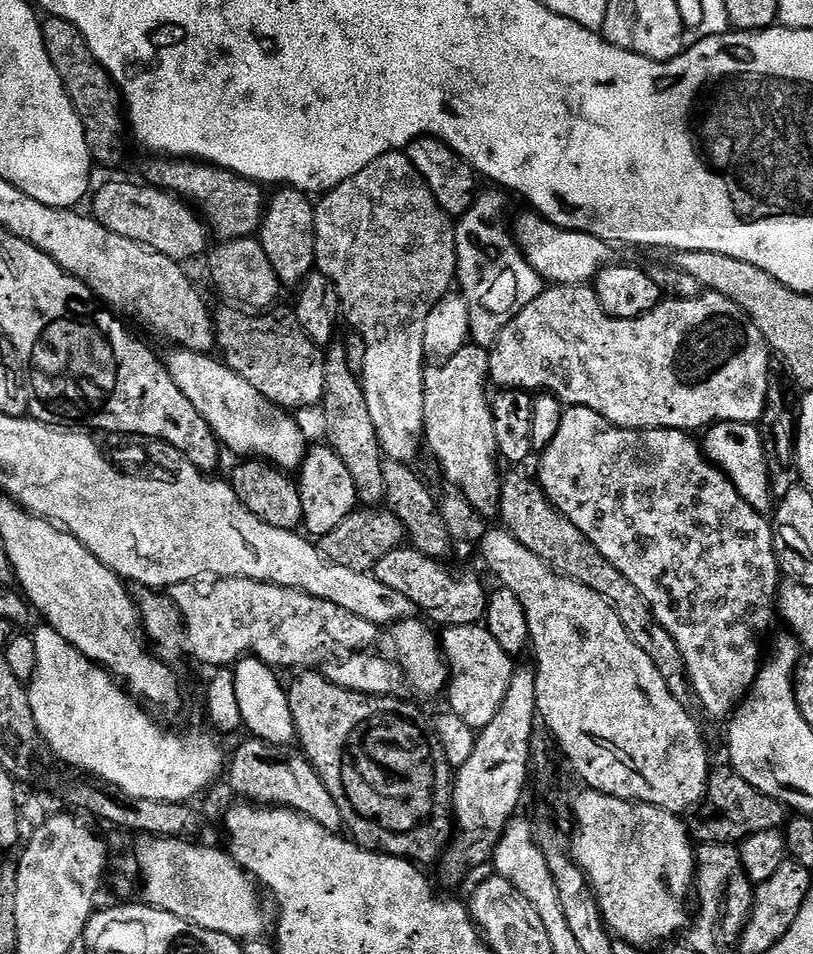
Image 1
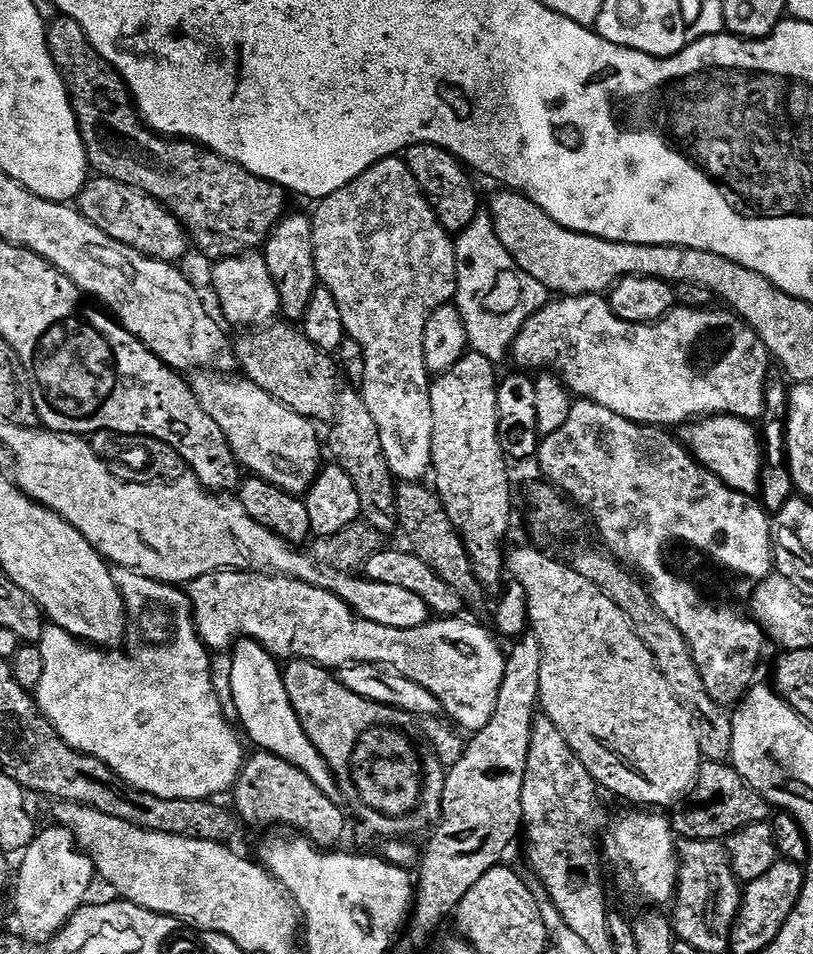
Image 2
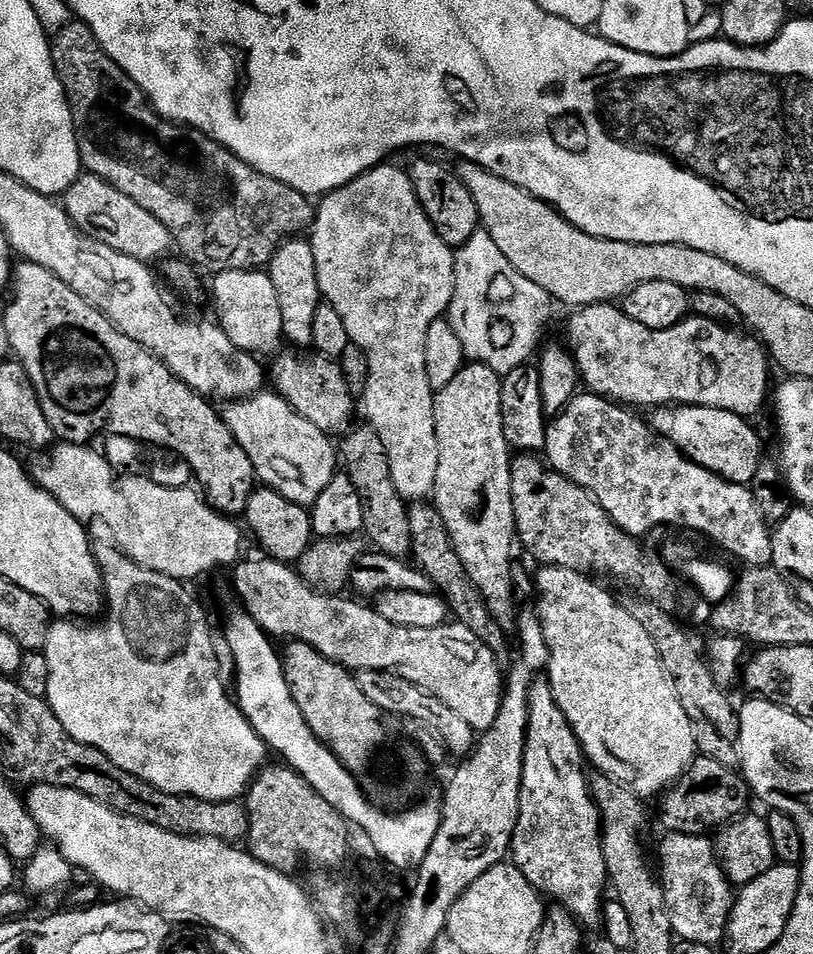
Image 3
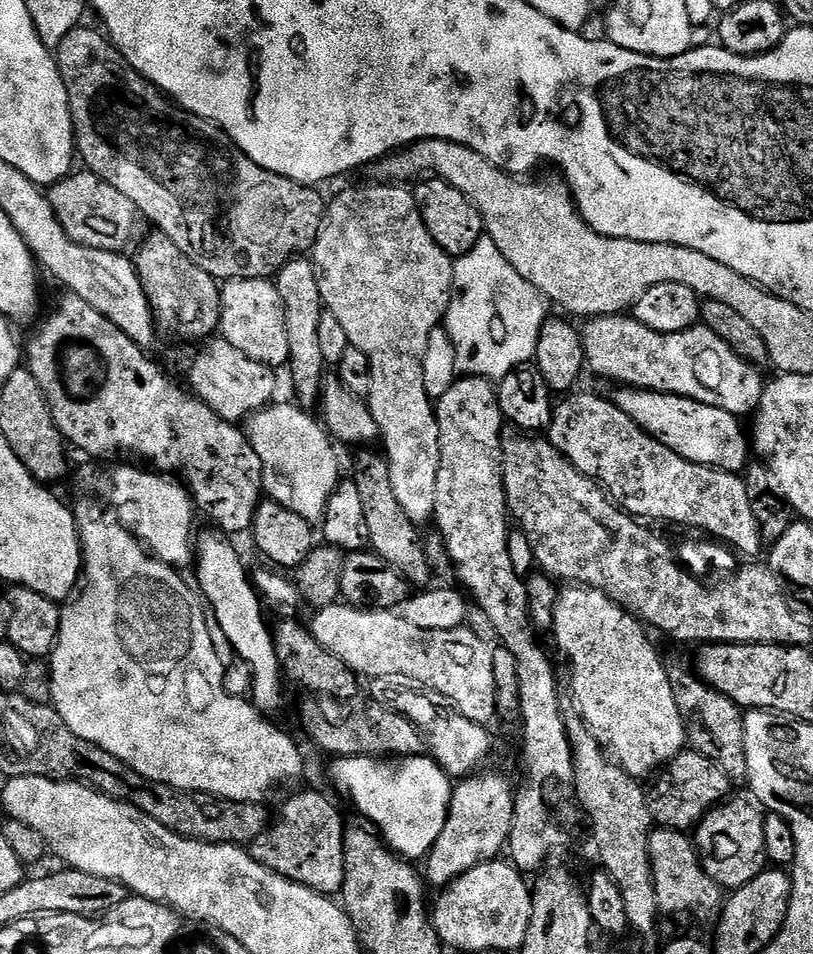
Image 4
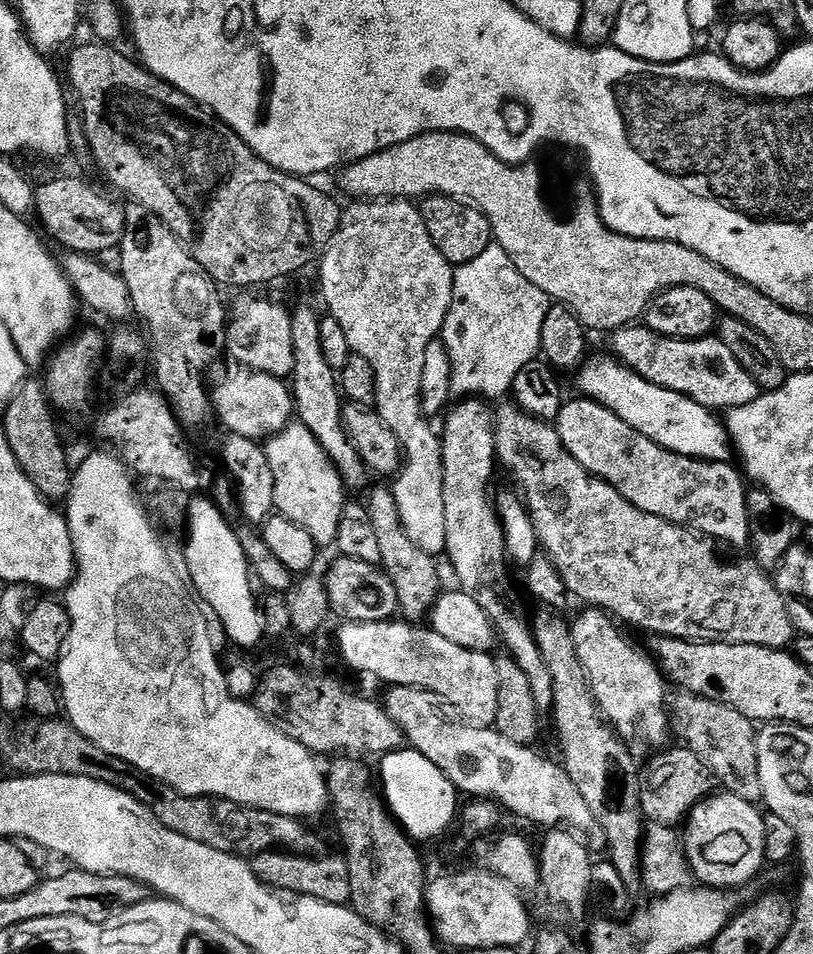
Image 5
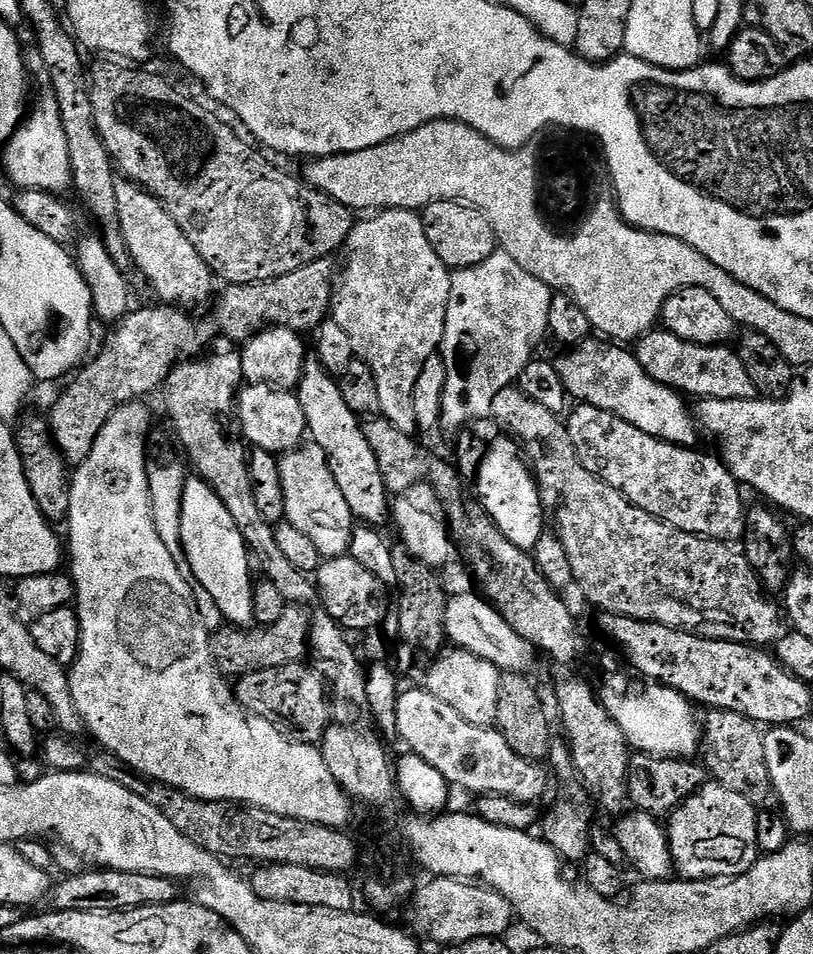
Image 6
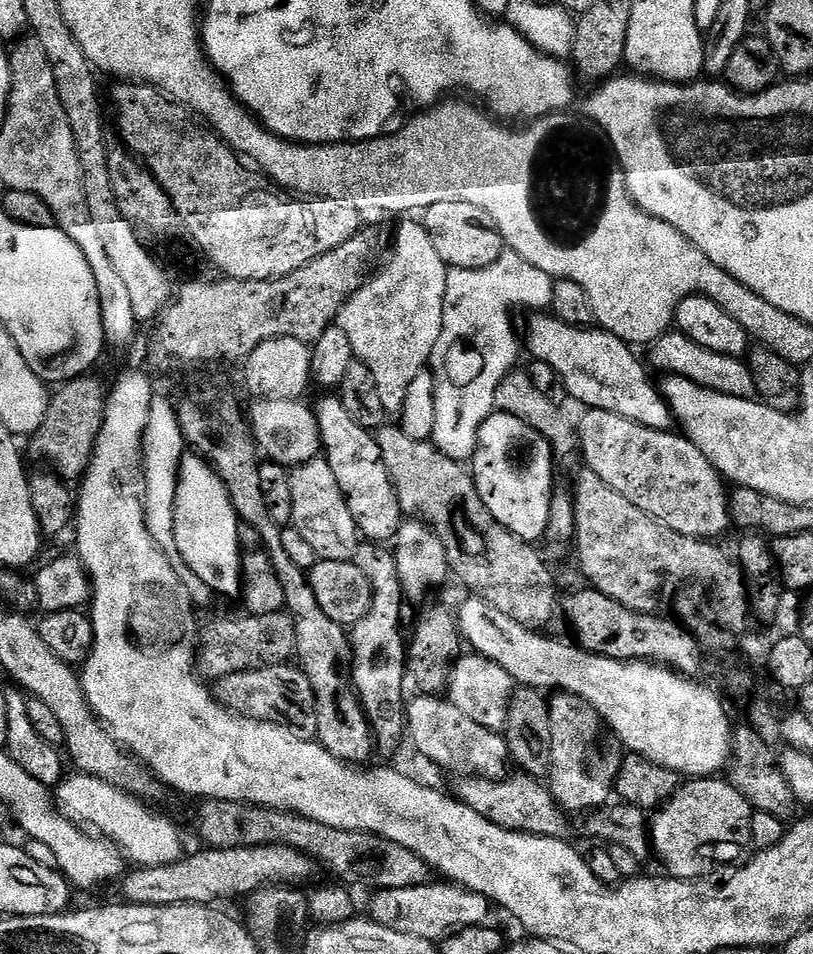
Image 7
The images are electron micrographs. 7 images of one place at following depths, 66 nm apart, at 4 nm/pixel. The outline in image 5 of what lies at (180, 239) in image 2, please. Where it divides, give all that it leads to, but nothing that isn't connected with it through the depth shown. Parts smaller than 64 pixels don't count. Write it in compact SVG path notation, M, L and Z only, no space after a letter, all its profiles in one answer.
M72 176L69 180L48 180L34 188L34 216L40 219L39 227L49 232L68 252L83 252L95 257L96 252L119 249L124 236L126 212L119 208L104 192L99 192L88 180Z

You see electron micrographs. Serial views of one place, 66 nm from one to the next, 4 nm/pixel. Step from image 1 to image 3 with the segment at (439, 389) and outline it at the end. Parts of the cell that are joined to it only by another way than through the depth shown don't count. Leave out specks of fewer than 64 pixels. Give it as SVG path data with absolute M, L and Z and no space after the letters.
M465 363L464 369L434 396L434 430L438 442L438 474L432 491L434 507L442 514L446 530L454 542L454 550L470 574L470 582L478 586L482 598L488 603L490 614L505 630L518 624L518 595L512 585L512 543L517 543L514 502L512 501L513 453L508 447L502 430L502 386L501 377L485 364Z

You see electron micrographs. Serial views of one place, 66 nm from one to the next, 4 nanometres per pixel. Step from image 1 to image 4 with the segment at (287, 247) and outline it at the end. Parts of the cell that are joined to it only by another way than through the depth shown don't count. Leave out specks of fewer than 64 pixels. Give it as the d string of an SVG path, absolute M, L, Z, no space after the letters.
M297 258L277 270L274 283L278 298L282 298L282 310L286 314L286 339L290 346L286 368L292 371L292 388L297 396L295 399L299 407L312 410L317 407L326 380L326 365L318 338L318 322L322 322L322 314L326 309L322 302L322 290L318 290L318 274L314 274L311 259Z

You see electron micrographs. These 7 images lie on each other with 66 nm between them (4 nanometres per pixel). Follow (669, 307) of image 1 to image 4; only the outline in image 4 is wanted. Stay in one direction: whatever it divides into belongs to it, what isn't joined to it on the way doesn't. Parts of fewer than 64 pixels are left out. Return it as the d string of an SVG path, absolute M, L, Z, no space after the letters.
M631 315L598 316L583 325L584 359L589 369L593 368L600 376L630 388L645 388L651 392L673 392L676 396L685 396L697 400L706 406L718 406L737 418L755 413L760 407L760 399L766 387L760 381L761 373L747 364L714 330L703 326L687 328L681 332L655 332L650 326L632 319Z

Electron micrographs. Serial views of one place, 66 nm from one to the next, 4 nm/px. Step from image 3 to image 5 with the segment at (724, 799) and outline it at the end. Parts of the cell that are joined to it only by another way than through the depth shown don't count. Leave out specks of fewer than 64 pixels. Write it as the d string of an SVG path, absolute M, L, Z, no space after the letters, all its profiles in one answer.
M686 746L672 747L657 751L653 755L656 757L645 768L643 765L640 772L640 805L648 824L676 828L687 821L694 806L717 791L718 781L710 766L706 766L706 762L702 762L702 758L694 754L694 750Z

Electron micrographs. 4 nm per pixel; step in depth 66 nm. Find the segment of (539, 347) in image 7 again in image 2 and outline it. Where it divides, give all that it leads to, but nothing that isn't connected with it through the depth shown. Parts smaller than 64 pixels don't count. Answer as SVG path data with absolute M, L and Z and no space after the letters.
M706 416L683 429L682 443L702 467L720 477L726 486L743 496L755 497L760 491L762 440L752 428L755 427L740 416Z

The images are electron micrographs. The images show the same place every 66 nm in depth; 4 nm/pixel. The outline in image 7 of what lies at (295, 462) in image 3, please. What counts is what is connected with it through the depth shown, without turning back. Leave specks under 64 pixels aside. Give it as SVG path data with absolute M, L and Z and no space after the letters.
M317 458L310 460L305 464L298 464L291 469L290 475L292 477L292 523L291 527L298 530L298 534L302 534L302 538L306 538L306 542L310 542L310 546L314 546L317 557L322 560L351 560L352 555L356 552L356 545L358 543L358 533L356 530L356 523L350 514L350 510L346 506L346 498L342 494L342 490L338 486L338 481L334 478L334 470L330 470L327 459Z

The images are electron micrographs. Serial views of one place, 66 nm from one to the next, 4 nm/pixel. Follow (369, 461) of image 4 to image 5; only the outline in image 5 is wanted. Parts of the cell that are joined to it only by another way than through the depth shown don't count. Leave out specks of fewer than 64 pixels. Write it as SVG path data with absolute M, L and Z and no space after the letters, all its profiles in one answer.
M391 487L376 488L366 499L368 517L374 525L378 537L378 554L380 564L387 572L390 582L394 582L394 590L398 590L399 615L408 622L420 622L431 613L439 598L442 585L440 585L440 568L437 557L430 555L426 550L414 546L410 542L410 534L402 526L402 518L398 514L398 502L394 502Z

